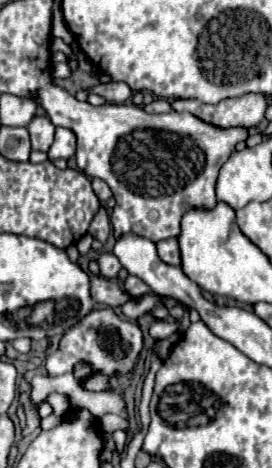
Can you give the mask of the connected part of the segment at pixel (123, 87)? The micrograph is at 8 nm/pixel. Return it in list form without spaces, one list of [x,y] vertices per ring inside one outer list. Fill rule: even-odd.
[[[108,83],[108,85],[96,85],[90,89],[92,93],[98,93],[106,97],[110,103],[126,103],[132,97],[132,89],[126,83]]]

